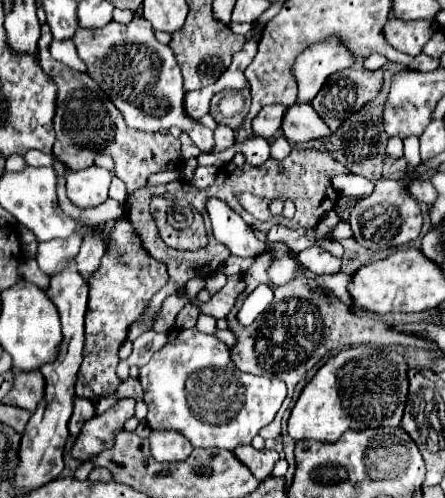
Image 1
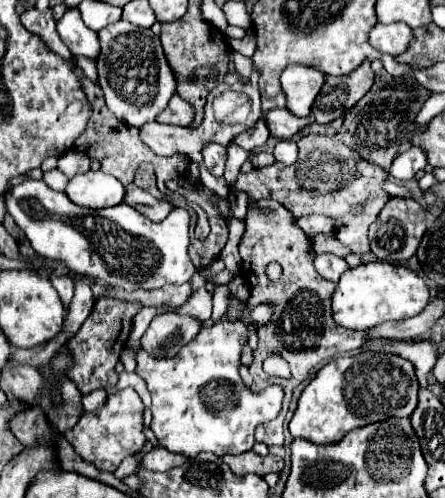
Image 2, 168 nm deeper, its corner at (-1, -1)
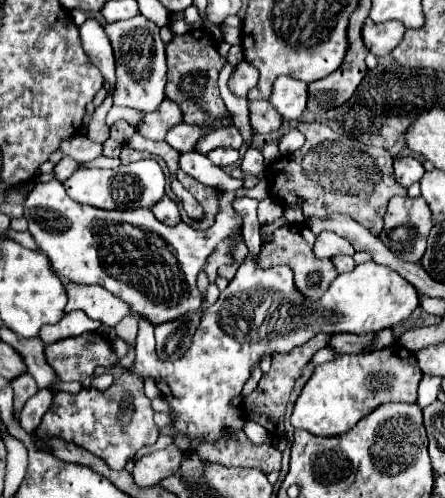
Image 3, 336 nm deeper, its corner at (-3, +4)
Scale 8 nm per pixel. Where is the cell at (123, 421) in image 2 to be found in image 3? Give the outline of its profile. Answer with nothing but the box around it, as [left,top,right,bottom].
[35,372,159,470]

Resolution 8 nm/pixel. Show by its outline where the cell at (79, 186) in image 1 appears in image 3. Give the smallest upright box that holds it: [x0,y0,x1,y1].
[63,158,165,210]

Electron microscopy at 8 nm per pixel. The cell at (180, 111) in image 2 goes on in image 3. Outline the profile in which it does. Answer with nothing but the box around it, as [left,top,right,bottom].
[137,98,183,140]

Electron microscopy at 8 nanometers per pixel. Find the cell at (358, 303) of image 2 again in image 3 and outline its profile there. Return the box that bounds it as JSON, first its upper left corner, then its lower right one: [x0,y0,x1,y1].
[127,256,419,450]

